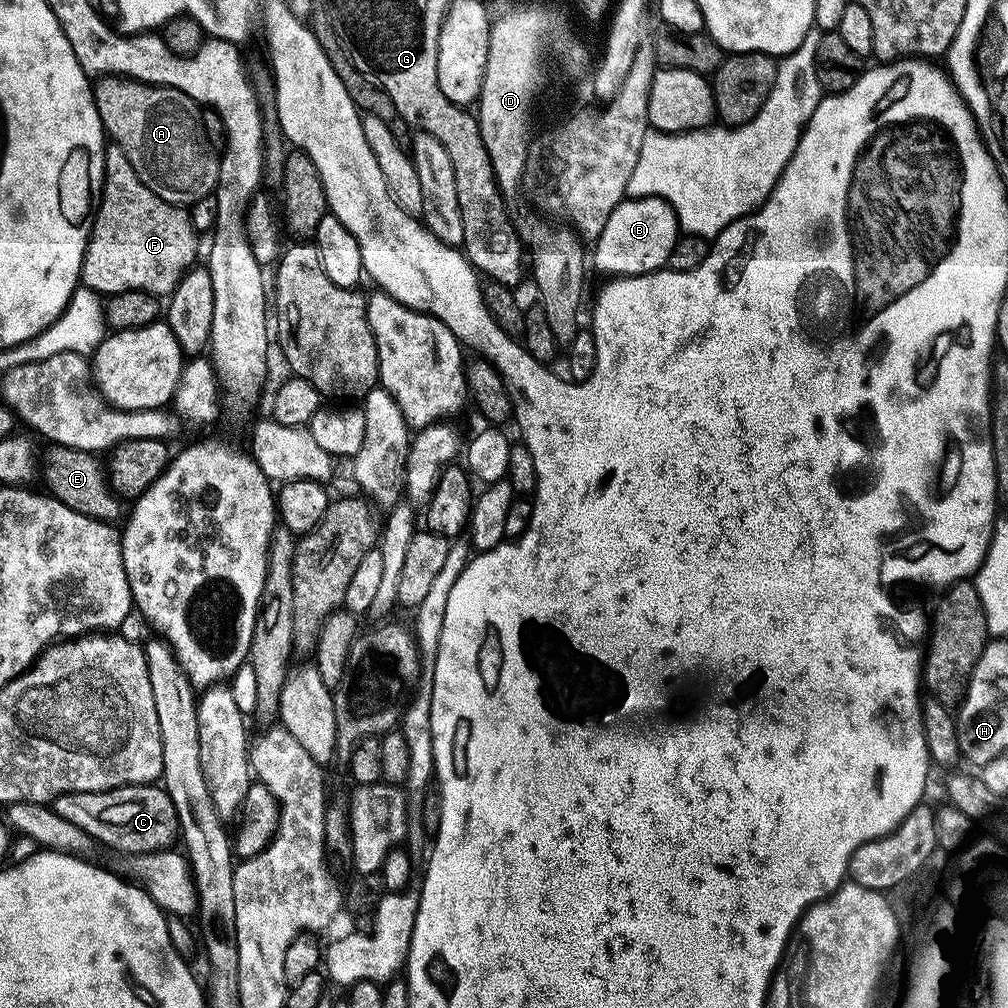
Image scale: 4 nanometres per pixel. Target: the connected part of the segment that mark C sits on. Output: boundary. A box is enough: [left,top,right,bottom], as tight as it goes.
[50,784,181,858]

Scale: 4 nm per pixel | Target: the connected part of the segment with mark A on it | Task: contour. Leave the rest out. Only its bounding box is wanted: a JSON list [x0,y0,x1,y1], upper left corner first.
[94,76,220,206]

